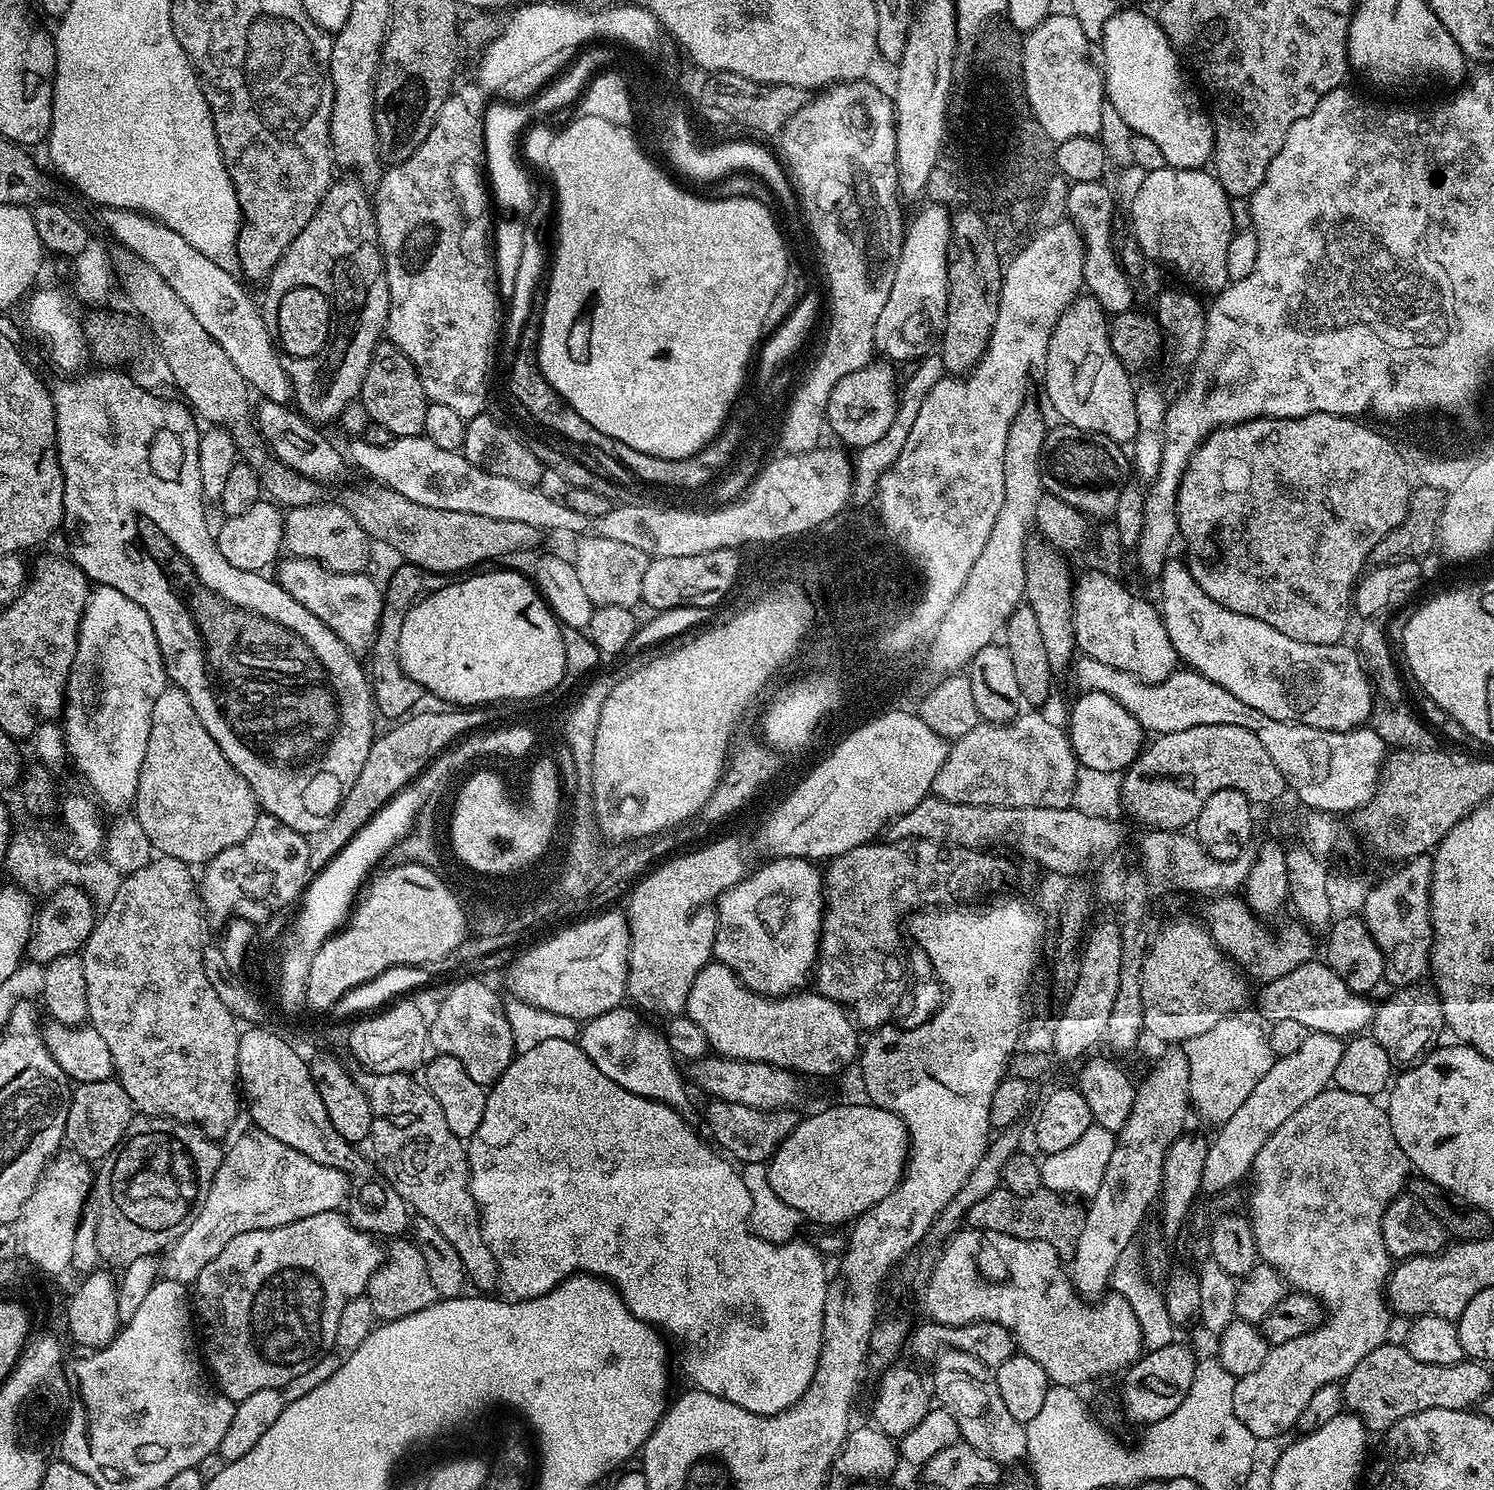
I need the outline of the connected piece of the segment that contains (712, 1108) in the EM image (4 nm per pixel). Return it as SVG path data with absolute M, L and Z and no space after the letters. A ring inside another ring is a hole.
M713 1099L704 1116L712 1130L714 1141L729 1157L742 1164L770 1160L776 1148L797 1127L800 1121L795 1109L759 1109Z

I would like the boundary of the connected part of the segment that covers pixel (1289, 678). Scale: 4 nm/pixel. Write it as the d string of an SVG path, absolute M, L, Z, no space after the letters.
M1167 560L1159 574L1160 600L1158 611L1164 617L1172 645L1176 647L1177 657L1184 660L1193 672L1201 672L1210 682L1218 682L1230 694L1247 697L1248 691L1256 691L1254 703L1262 714L1270 714L1270 718L1285 720L1291 724L1305 724L1322 730L1348 732L1352 728L1367 725L1372 719L1372 702L1374 684L1366 671L1366 665L1355 647L1347 648L1347 643L1307 644L1286 638L1286 634L1278 634L1274 626L1266 626L1258 618L1250 618L1246 614L1238 614L1229 608L1223 608L1214 598L1210 598L1194 583L1188 565L1180 566L1184 560L1172 568Z

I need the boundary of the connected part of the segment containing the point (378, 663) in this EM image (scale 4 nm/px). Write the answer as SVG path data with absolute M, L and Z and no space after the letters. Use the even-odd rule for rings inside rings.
M405 562L400 569L394 571L393 577L383 589L384 605L380 615L380 626L376 630L376 640L370 649L372 661L366 664L366 672L370 677L370 691L375 711L391 722L407 717L425 693L423 686L414 682L402 670L398 659L398 634L402 630L402 622L417 600L430 592L442 590L449 582L449 577L445 573L431 572L417 564Z

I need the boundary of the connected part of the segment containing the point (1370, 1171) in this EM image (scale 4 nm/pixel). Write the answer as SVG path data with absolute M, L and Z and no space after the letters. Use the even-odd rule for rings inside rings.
M1335 1086L1326 1087L1310 1102L1306 1102L1304 1106L1299 1107L1294 1114L1290 1115L1290 1118L1286 1119L1286 1122L1283 1122L1282 1126L1274 1130L1253 1159L1250 1171L1252 1197L1248 1200L1249 1210L1247 1209L1247 1211L1250 1213L1252 1221L1252 1234L1256 1243L1257 1257L1263 1263L1269 1264L1295 1291L1303 1292L1304 1295L1313 1296L1316 1300L1319 1300L1326 1313L1326 1319L1321 1323L1320 1327L1294 1338L1290 1342L1275 1345L1269 1351L1266 1362L1262 1362L1259 1370L1254 1374L1246 1374L1237 1379L1234 1386L1234 1414L1238 1414L1238 1422L1242 1422L1242 1426L1246 1426L1246 1430L1250 1430L1250 1434L1254 1434L1257 1441L1272 1440L1275 1436L1282 1435L1283 1432L1293 1431L1302 1410L1306 1410L1306 1406L1310 1406L1310 1398L1314 1398L1314 1394L1318 1389L1327 1384L1340 1384L1343 1382L1354 1370L1354 1366L1357 1366L1358 1362L1365 1358L1366 1354L1373 1353L1389 1339L1388 1316L1390 1317L1390 1305L1386 1299L1386 1289L1388 1287L1388 1277L1394 1267L1394 1260L1393 1257L1388 1255L1386 1242L1382 1238L1380 1227L1390 1202L1401 1195L1409 1183L1410 1175L1408 1176L1408 1172L1410 1173L1410 1165L1402 1146L1398 1146L1398 1138L1394 1138L1394 1130L1390 1130L1390 1118L1387 1111L1381 1105L1379 1108L1376 1103L1377 1101L1371 1096L1350 1094L1346 1090Z

